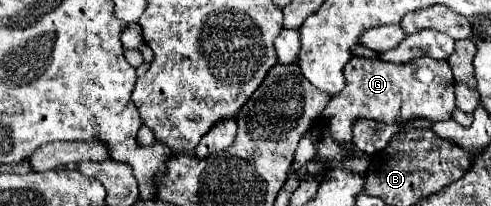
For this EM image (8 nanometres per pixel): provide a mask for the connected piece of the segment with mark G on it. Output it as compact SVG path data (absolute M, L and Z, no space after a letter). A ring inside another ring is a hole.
M352 57L344 69L346 87L324 109L330 135L336 143L352 145L352 127L360 119L378 123L408 123L412 119L448 121L456 107L454 77L448 61L420 57L410 63L386 63L380 59Z

